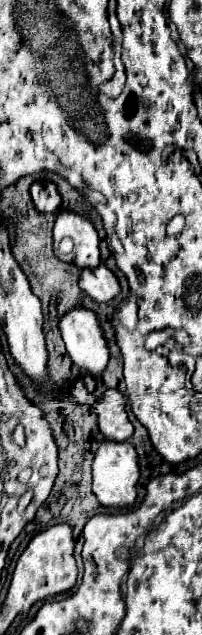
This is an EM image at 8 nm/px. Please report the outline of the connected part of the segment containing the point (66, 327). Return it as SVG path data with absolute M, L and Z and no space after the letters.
M74 307L60 317L60 333L72 361L82 373L98 375L108 365L108 347L94 311Z

